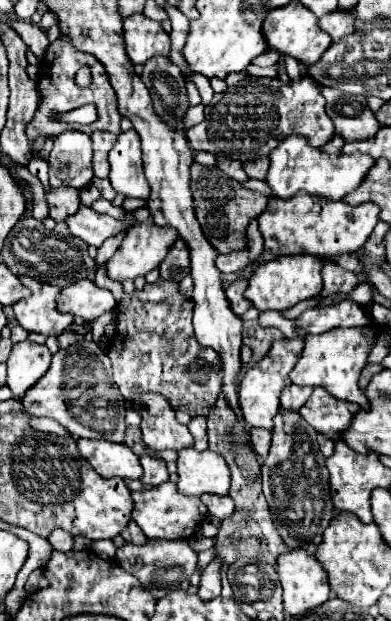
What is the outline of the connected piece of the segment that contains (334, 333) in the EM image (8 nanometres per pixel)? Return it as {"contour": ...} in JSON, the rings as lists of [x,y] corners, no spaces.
{"contour":[[[331,329],[329,333],[309,335],[305,337],[303,359],[299,359],[291,371],[291,381],[295,385],[323,385],[337,399],[345,399],[361,405],[363,409],[369,409],[369,401],[359,389],[357,379],[367,363],[371,347],[373,345],[369,345],[369,333],[365,335],[363,329]]]}

